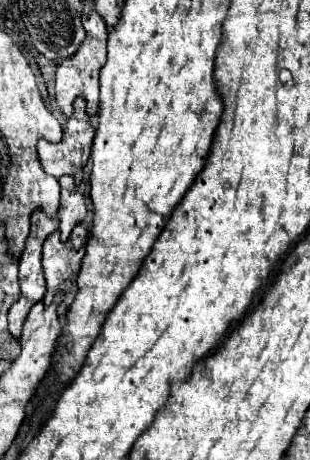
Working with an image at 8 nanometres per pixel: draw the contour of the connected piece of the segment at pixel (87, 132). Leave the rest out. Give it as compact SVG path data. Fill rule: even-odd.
M77 101L73 115L67 119L63 127L63 139L59 143L37 143L37 155L43 165L43 171L47 171L47 175L53 175L55 179L71 175L79 183L83 177L83 167L89 159L93 133L95 131L91 117Z

